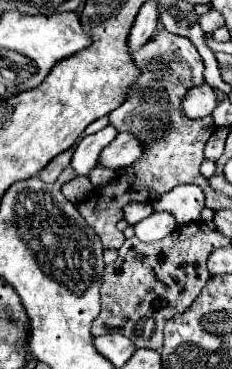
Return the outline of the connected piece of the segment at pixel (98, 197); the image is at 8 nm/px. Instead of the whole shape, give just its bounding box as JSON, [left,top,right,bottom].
[77,35,213,249]

